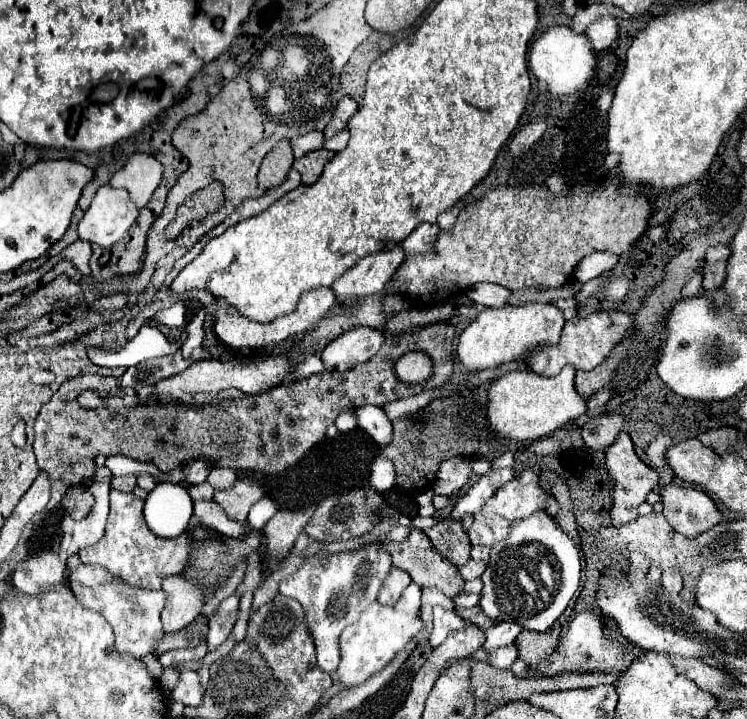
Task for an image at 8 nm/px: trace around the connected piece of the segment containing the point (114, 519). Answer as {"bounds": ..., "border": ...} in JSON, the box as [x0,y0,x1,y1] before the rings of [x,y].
{"bounds":[79,490,193,590],"border":[[[111,490],[109,504],[109,518],[103,538],[97,544],[87,546],[79,552],[83,564],[99,564],[109,570],[117,580],[147,590],[159,590],[163,578],[183,574],[193,548],[187,534],[181,534],[177,538],[151,536],[151,530],[143,518],[143,500],[139,500],[135,494]]]}

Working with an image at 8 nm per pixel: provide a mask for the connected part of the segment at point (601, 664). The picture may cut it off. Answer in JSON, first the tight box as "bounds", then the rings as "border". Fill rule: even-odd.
{"bounds":[537,612,645,676],"border":[[[581,612],[573,618],[573,624],[567,628],[567,632],[561,638],[561,644],[551,654],[551,660],[545,660],[541,666],[537,666],[541,676],[555,676],[561,672],[625,672],[627,666],[639,658],[645,650],[637,646],[621,646],[615,642],[605,640],[601,632],[601,620],[593,612]]]}

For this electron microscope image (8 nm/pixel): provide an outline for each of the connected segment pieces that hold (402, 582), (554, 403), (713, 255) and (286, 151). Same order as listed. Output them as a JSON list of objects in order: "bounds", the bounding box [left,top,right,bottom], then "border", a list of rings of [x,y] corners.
[{"bounds":[377,568,411,604],"border":[[[391,568],[391,572],[387,574],[387,578],[385,578],[385,582],[383,582],[381,590],[379,590],[377,600],[381,604],[395,604],[409,584],[411,584],[411,578],[409,578],[407,572],[403,572],[399,568]]]},{"bounds":[487,366,587,440],"border":[[[565,366],[561,374],[553,378],[539,376],[531,370],[525,372],[515,370],[493,380],[487,394],[489,396],[487,420],[491,432],[509,440],[537,440],[565,426],[567,422],[571,422],[571,418],[585,414],[587,398],[575,392],[573,378],[575,378],[575,368]]]},{"bounds":[705,244,731,262],"border":[[[719,244],[719,246],[715,246],[715,248],[709,248],[709,252],[707,252],[705,258],[707,258],[709,262],[717,262],[717,260],[727,260],[729,254],[731,254],[731,250],[729,250],[725,244]]]},{"bounds":[259,140,293,190],"border":[[[289,140],[277,142],[277,146],[263,158],[259,168],[259,188],[269,190],[287,180],[287,174],[293,164],[293,150]]]}]

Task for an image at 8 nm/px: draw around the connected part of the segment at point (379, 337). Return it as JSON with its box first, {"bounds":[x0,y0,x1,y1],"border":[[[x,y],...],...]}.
{"bounds":[321,326,385,372],"border":[[[359,326],[341,334],[337,340],[331,340],[321,352],[321,360],[327,370],[345,372],[373,358],[383,342],[385,336],[381,330]]]}

